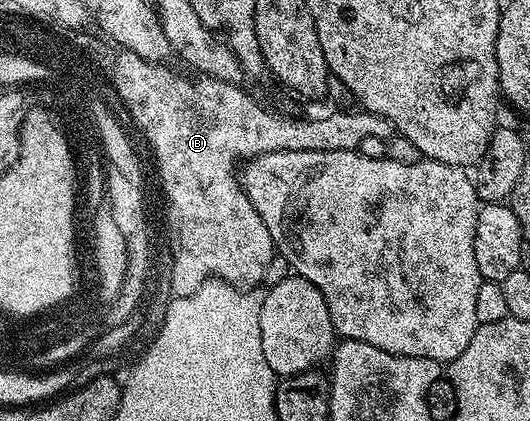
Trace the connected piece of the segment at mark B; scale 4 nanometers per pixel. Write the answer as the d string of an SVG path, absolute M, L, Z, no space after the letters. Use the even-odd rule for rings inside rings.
M126 51L116 52L115 70L112 79L115 81L115 87L121 99L124 101L125 107L129 111L129 115L135 120L136 125L142 128L144 135L142 140L151 148L151 153L155 156L155 165L159 168L157 173L158 184L161 185L167 181L166 193L171 193L171 221L174 221L174 244L175 244L175 288L179 289L175 297L188 297L193 295L193 291L197 291L197 287L201 287L206 281L218 279L220 281L228 281L230 285L238 285L240 287L255 287L259 280L267 273L267 268L271 265L271 260L276 260L277 250L273 243L273 235L269 235L269 227L265 227L265 223L261 223L261 215L257 215L257 211L253 207L253 203L249 203L249 195L243 189L240 174L237 172L237 166L240 163L246 163L252 157L258 157L260 153L272 153L278 149L290 149L292 146L296 149L315 148L317 151L349 151L350 149L358 149L359 144L364 139L373 135L377 135L377 139L387 139L393 133L391 124L384 117L379 117L375 113L366 111L358 111L359 113L351 113L352 111L331 111L328 117L307 117L304 121L293 121L289 117L278 117L275 113L270 113L263 105L258 105L249 94L239 85L231 85L228 81L207 77L204 75L195 75L186 77L183 73L174 73L168 66L163 63L154 61L146 61L141 59L141 55L133 55Z

